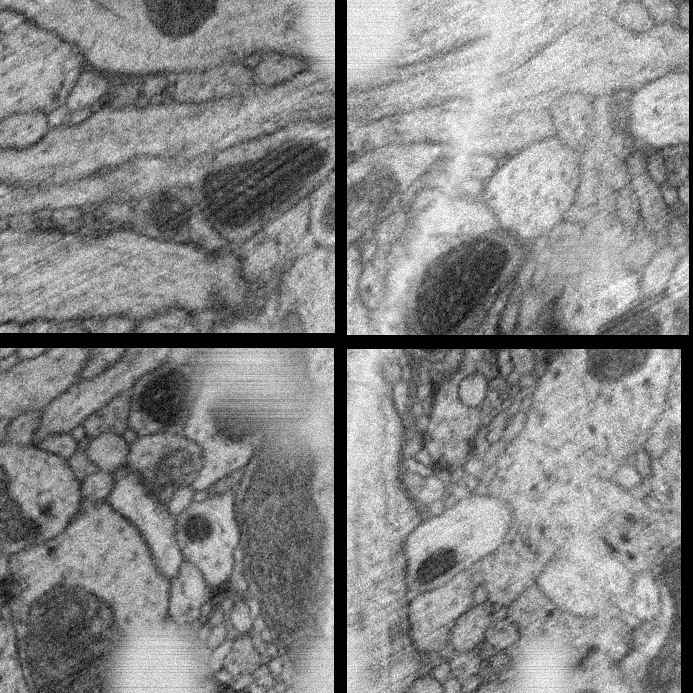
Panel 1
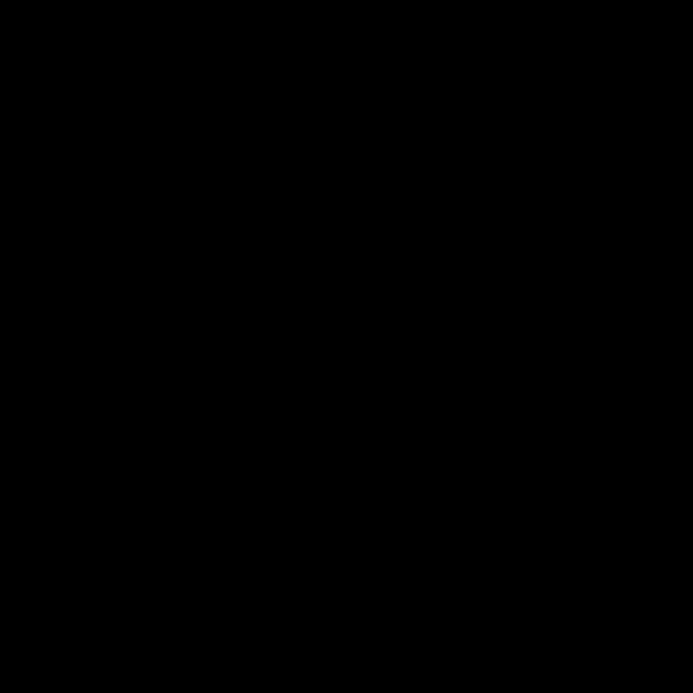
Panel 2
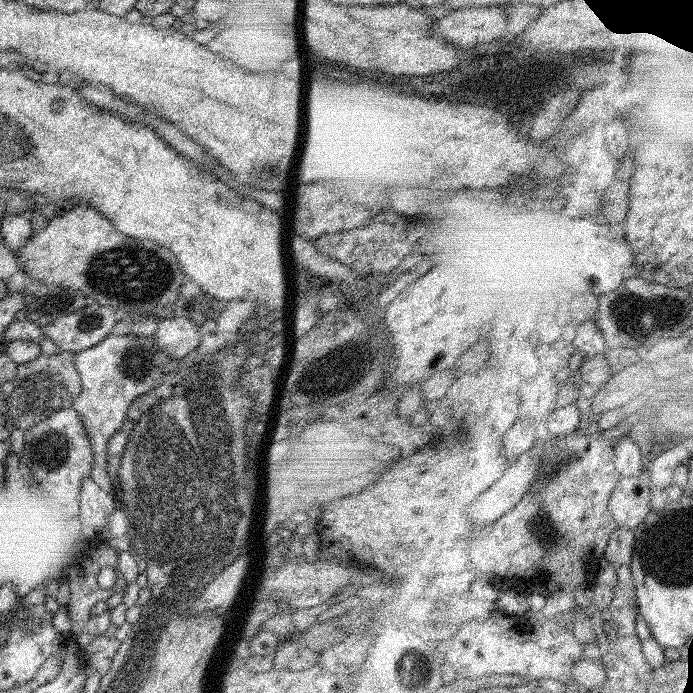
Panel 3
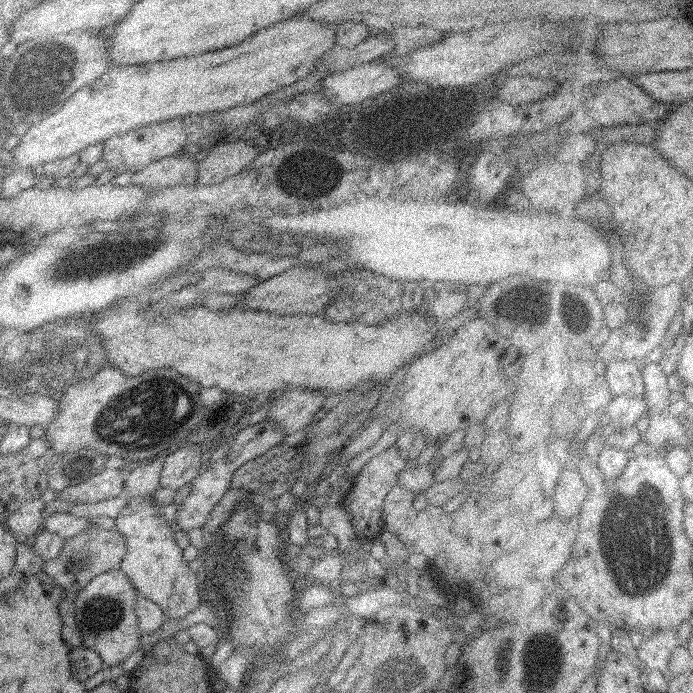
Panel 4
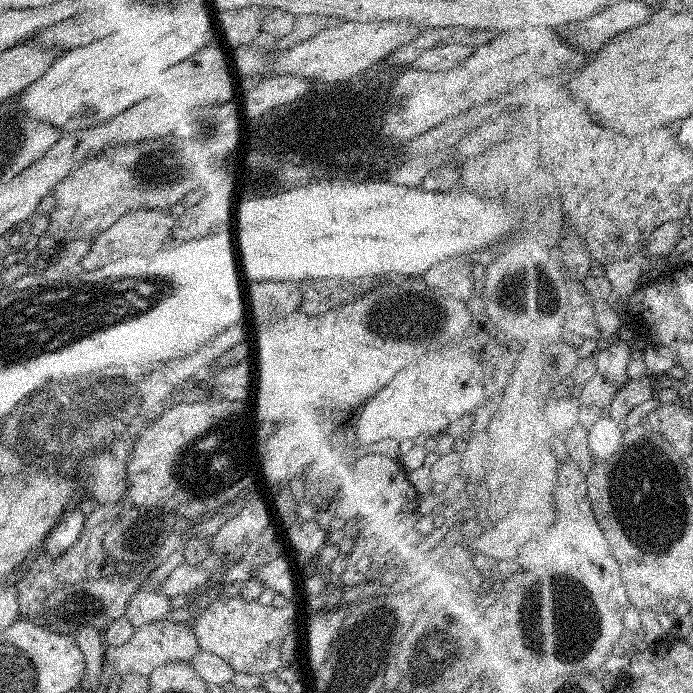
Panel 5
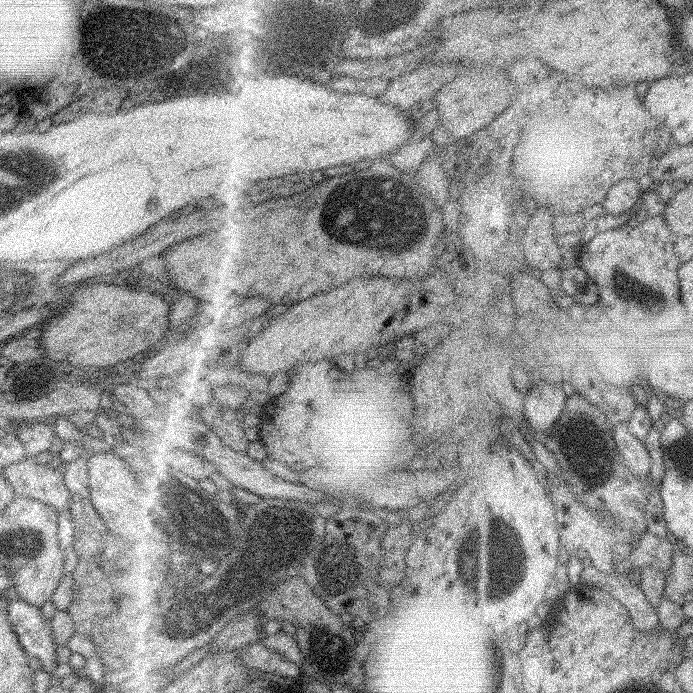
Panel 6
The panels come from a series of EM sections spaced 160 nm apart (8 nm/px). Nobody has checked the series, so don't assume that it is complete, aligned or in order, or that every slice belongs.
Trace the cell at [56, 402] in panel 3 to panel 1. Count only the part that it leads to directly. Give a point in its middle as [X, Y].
[168, 461]

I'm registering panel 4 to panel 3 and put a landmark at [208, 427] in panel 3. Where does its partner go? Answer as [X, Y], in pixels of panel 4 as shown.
[255, 511]

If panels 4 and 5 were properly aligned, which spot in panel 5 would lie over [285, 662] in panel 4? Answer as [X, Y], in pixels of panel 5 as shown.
[335, 682]

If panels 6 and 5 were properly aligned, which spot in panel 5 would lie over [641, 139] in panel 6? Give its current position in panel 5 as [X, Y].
[658, 194]

